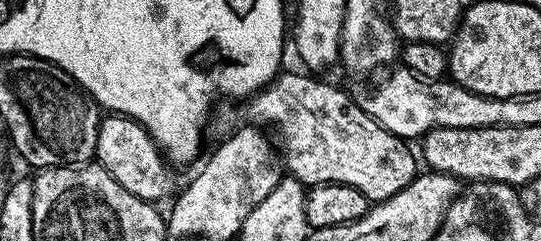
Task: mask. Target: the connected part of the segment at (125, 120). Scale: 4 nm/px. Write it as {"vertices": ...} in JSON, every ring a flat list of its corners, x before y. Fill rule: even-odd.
{"vertices":[[102,116,95,161,112,175,115,183,119,183,119,187,127,187,127,191,131,191,131,195,139,199,150,203,161,203,164,197,174,196,173,173,169,170,172,168,167,164,162,150,158,149,148,131,130,117]]}

